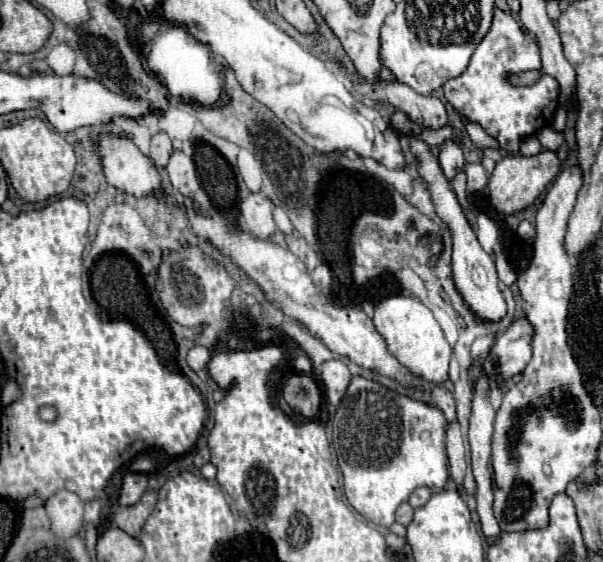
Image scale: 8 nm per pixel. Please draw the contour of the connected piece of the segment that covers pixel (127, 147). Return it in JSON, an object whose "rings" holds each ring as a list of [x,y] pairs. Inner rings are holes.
{"rings":[[[104,134],[96,138],[98,142],[98,154],[102,158],[104,174],[112,186],[116,186],[122,192],[128,192],[132,196],[144,196],[144,194],[154,194],[160,192],[162,188],[162,178],[154,168],[154,162],[138,150],[138,146],[130,138],[118,138],[112,134]]]}

